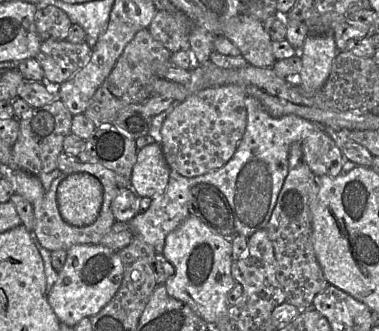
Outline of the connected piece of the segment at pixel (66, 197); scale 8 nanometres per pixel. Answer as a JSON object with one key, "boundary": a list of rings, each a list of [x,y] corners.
{"boundary":[[[89,173],[66,175],[57,188],[57,203],[62,218],[73,226],[92,224],[103,201],[100,181]]]}

